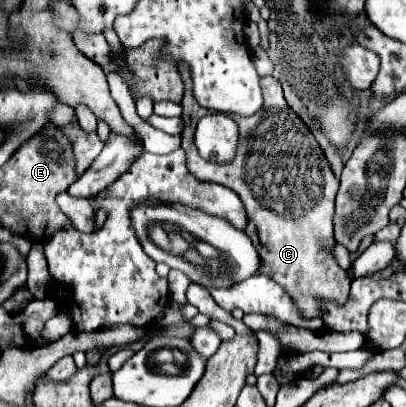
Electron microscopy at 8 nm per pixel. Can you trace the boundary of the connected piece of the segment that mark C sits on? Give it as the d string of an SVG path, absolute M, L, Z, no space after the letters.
M179 63L179 73L185 83L183 133L181 149L187 155L189 173L207 183L219 183L233 189L245 205L251 229L245 233L253 239L261 259L259 273L269 275L283 285L307 319L323 317L323 303L343 305L349 297L351 279L333 257L333 201L339 189L339 179L333 175L319 143L307 125L287 105L281 85L275 77L261 77L263 107L251 115L241 117L241 143L233 161L215 163L199 155L193 135L197 121L203 117L203 107L197 105L191 93L191 73L187 63Z

